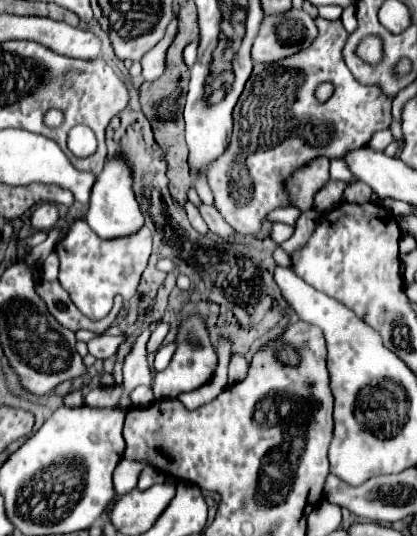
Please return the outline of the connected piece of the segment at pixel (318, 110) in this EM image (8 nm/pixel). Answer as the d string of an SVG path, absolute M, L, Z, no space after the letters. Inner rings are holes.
M319 17L317 19L319 37L313 41L313 45L299 55L287 57L277 61L275 65L255 65L253 73L235 105L233 111L233 137L223 153L221 159L217 159L207 173L209 187L215 195L215 207L225 217L225 221L239 233L239 235L259 235L261 225L267 221L267 215L275 211L277 207L291 207L291 195L285 189L285 183L293 177L293 173L307 163L311 163L317 157L327 159L341 159L349 151L363 147L369 143L371 135L375 131L387 129L391 125L391 99L385 97L377 87L365 87L357 83L357 79L351 75L351 71L345 67L343 61L343 47L349 33L345 31L341 19L329 21ZM323 81L331 81L335 85L335 93L327 103L319 103L313 93L315 87ZM233 163L243 163L245 173L233 175Z

